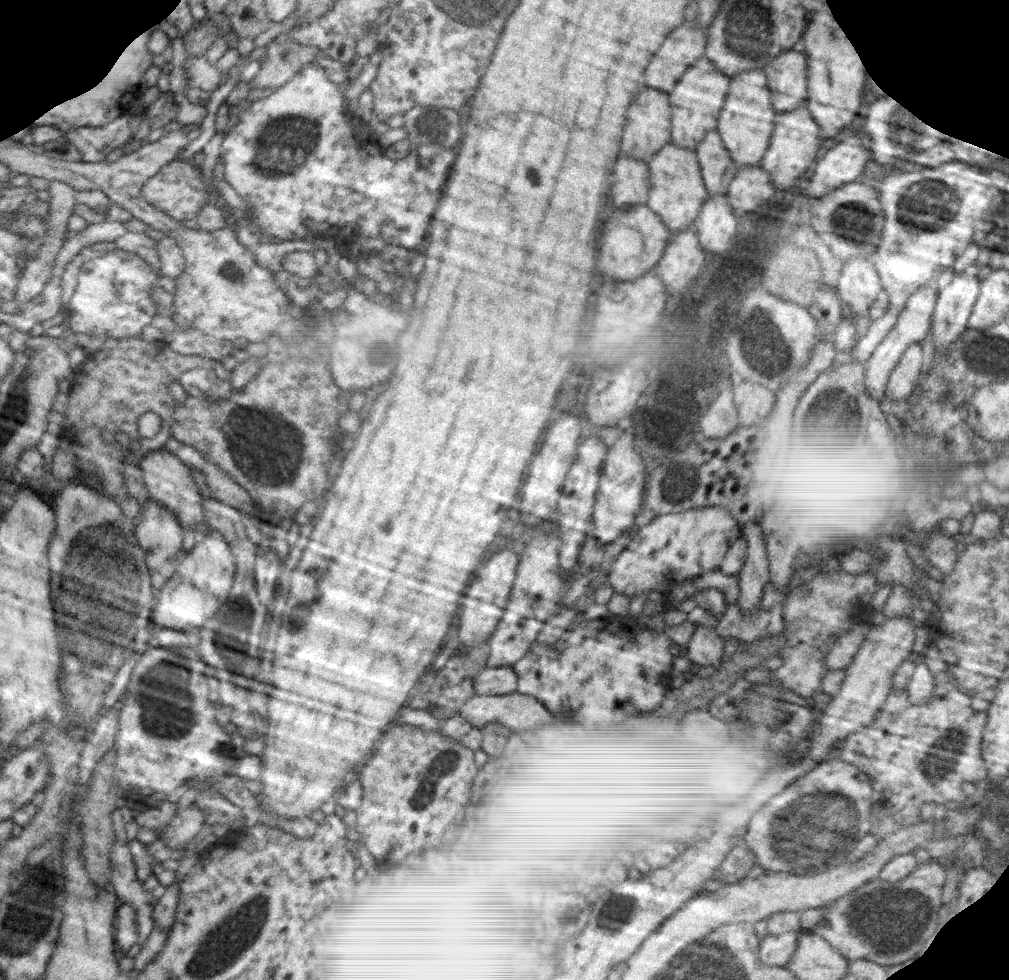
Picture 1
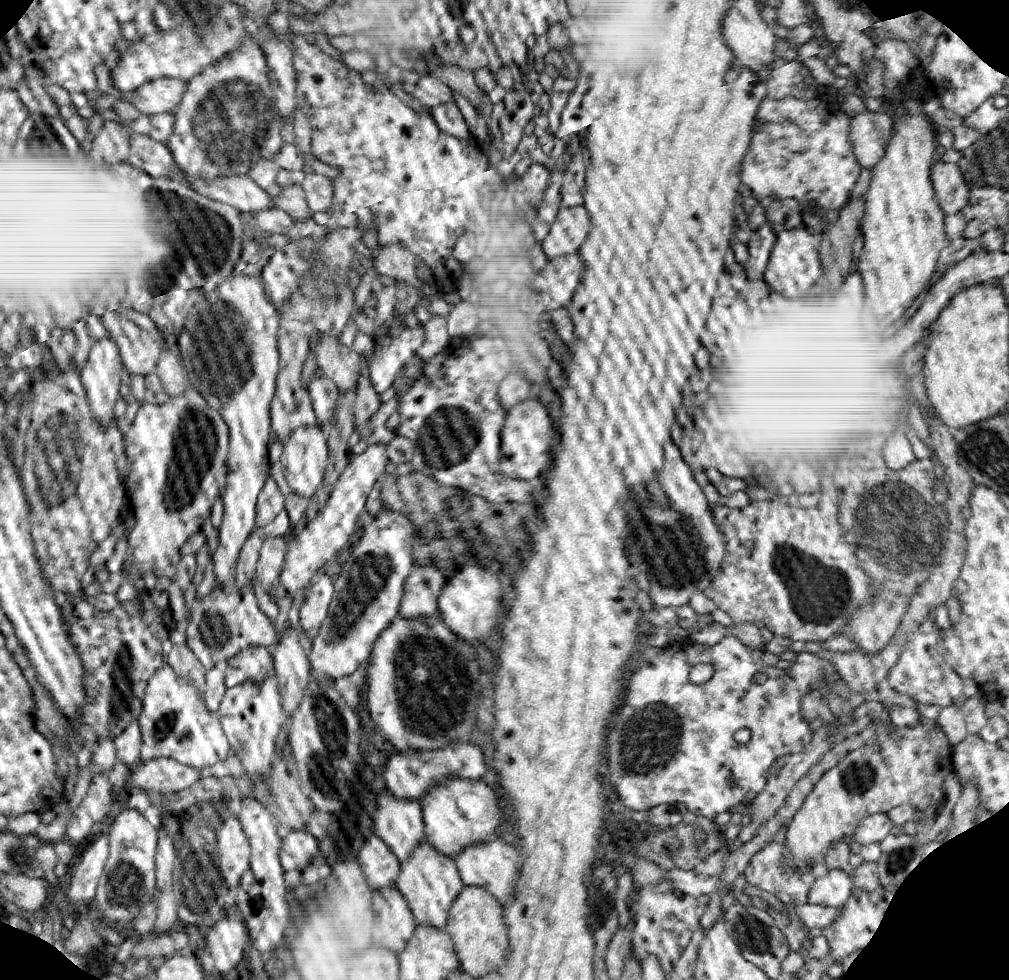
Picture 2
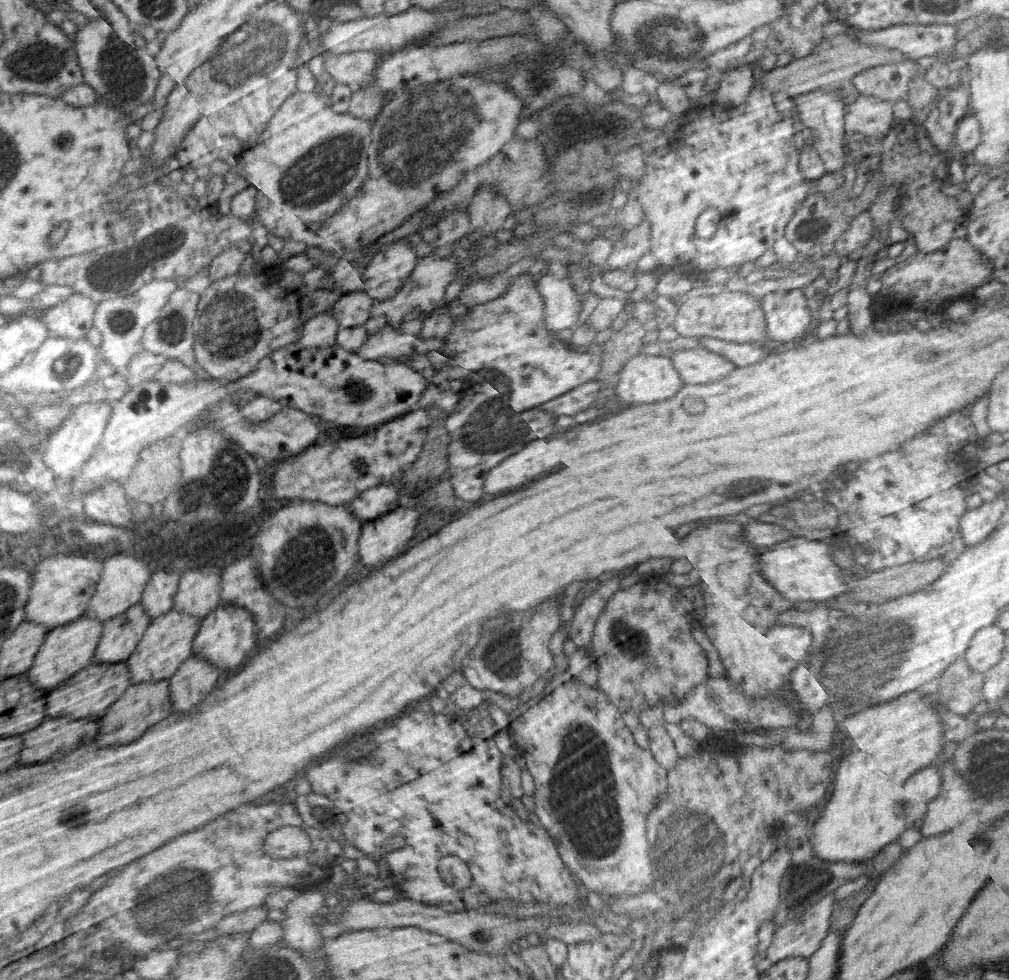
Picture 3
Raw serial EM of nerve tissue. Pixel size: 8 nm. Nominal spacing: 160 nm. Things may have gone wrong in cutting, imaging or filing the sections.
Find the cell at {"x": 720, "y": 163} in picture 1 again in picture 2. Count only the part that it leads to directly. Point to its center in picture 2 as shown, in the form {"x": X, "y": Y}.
{"x": 394, "y": 926}

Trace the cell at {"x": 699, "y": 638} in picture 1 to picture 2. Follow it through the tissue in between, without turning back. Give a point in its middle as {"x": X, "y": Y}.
{"x": 304, "y": 453}

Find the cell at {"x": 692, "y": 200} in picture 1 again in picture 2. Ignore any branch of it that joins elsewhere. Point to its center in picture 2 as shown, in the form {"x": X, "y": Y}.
{"x": 431, "y": 881}

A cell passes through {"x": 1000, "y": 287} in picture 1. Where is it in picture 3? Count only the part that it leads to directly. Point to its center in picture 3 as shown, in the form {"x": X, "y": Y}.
{"x": 74, "y": 318}

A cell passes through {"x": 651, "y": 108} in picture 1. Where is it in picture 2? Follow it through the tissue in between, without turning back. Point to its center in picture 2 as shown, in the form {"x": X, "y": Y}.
{"x": 474, "y": 917}

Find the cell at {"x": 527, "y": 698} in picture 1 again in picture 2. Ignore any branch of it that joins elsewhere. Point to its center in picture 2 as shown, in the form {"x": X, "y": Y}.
{"x": 569, "y": 229}

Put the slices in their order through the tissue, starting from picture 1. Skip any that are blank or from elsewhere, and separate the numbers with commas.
1, 3, 2

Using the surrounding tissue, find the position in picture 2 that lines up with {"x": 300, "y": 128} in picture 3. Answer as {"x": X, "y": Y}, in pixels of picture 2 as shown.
{"x": 150, "y": 451}

